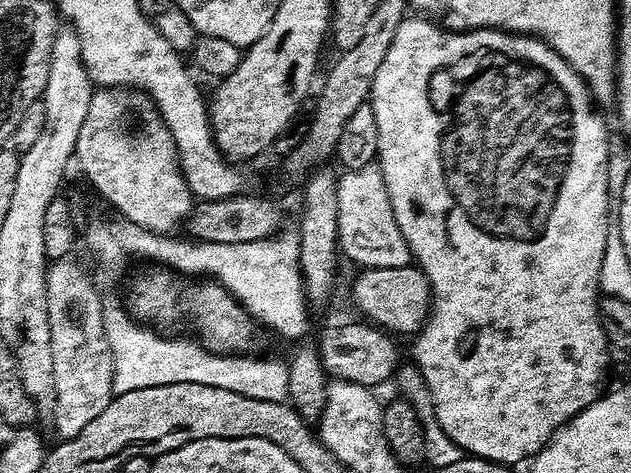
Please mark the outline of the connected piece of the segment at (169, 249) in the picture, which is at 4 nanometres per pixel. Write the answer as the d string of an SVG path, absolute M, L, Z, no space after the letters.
M93 217L89 226L82 233L82 240L104 273L118 274L125 268L126 262L134 256L138 256L146 260L154 260L156 262L153 263L165 266L177 273L183 271L190 274L186 276L213 276L227 290L237 292L240 295L242 305L249 309L251 315L256 316L259 323L267 322L272 329L283 330L286 334L298 334L305 328L308 307L306 294L302 291L302 270L298 266L298 235L293 229L283 229L281 232L273 234L271 238L252 240L248 244L224 244L223 246L192 244L194 246L186 246L184 239L174 238L178 236L152 233L150 229L144 229L127 218L113 217Z

